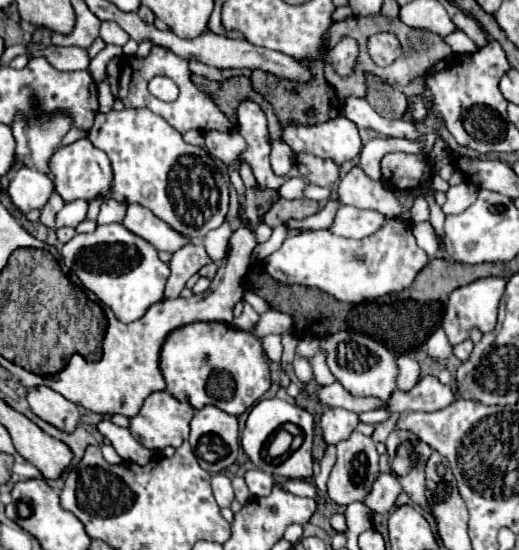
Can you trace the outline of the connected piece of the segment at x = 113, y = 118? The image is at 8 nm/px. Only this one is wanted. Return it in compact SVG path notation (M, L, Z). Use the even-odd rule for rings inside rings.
M124 108L122 112L112 110L108 114L98 114L94 126L88 132L88 140L96 148L106 152L112 162L114 180L110 192L116 200L128 200L130 204L136 202L150 208L160 220L168 222L174 230L188 234L188 238L202 238L224 222L228 212L228 186L218 172L212 156L200 146L186 144L182 140L182 134L176 132L158 114L152 114L148 108Z

